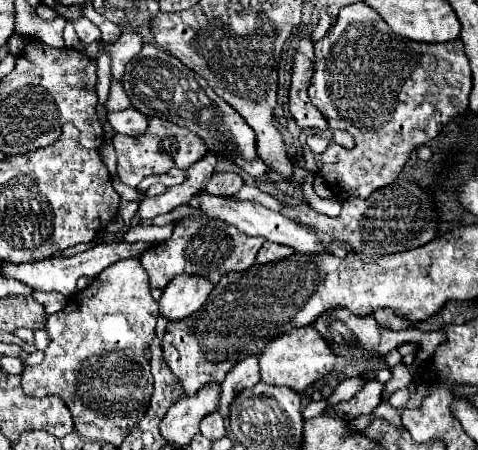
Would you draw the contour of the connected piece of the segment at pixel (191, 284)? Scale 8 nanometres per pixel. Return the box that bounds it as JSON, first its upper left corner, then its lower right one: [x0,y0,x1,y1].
[159,274,213,320]

